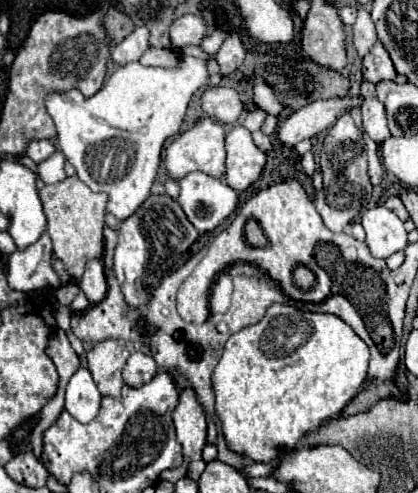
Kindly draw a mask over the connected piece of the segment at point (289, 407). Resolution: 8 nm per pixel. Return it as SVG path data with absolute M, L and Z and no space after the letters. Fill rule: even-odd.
M272 304L264 318L232 334L224 354L212 374L216 394L216 414L222 420L224 436L230 450L240 452L256 462L278 458L276 446L296 448L308 432L330 418L342 414L346 404L362 390L368 374L370 350L366 342L338 316L306 312L292 304Z

